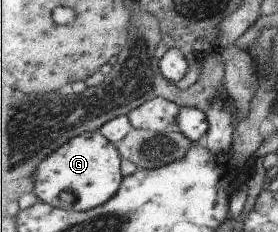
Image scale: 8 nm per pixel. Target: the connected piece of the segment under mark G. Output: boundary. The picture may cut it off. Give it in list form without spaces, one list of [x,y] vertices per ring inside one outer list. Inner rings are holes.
[[[100,131],[82,133],[80,136],[69,140],[65,145],[59,147],[51,155],[48,155],[34,171],[30,180],[24,186],[30,187],[39,200],[49,205],[66,210],[83,211],[93,209],[95,206],[103,205],[119,191],[122,184],[121,156],[110,139]]]

